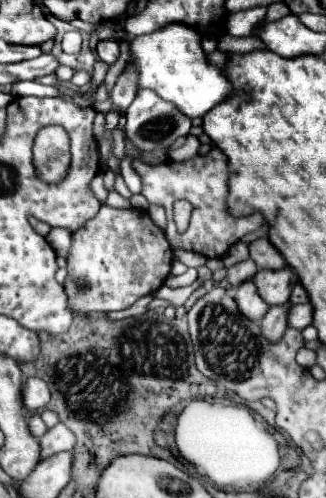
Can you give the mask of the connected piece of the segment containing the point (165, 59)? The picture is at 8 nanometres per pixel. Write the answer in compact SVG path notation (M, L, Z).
M170 24L152 34L134 38L130 42L130 52L136 58L140 70L140 88L154 90L160 98L174 102L188 118L198 118L210 112L220 102L236 94L226 72L208 62L206 52L200 46L202 36L182 24Z

